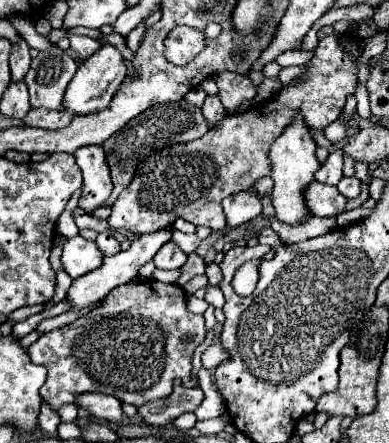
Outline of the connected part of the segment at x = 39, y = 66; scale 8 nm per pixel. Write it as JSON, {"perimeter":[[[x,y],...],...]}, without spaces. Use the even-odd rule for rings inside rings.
{"perimeter":[[[51,46],[39,52],[39,56],[31,60],[31,68],[25,76],[31,106],[63,110],[63,94],[75,72],[77,72],[75,60],[61,48]]]}

